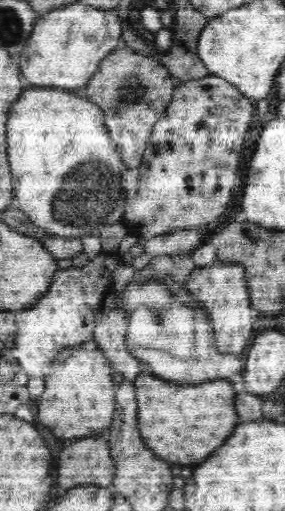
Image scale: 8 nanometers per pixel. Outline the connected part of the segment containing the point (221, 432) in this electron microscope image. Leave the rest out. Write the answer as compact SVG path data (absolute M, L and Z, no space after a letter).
M137 376L135 380L135 390L137 390L137 402L139 402L139 430L141 436L147 444L147 448L157 454L163 460L169 460L173 464L199 464L201 460L209 458L209 452L215 452L225 444L229 438L229 432L237 426L237 412L235 412L235 390L239 390L240 385L236 380L211 380L211 382L201 382L201 384L171 384L153 376Z

